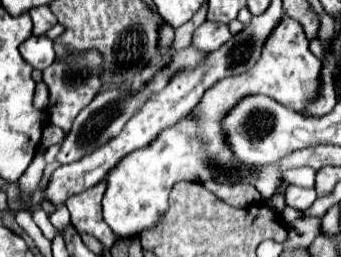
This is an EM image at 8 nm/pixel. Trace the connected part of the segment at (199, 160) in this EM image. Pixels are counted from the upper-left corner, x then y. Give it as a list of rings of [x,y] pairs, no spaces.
[[[283,17],[267,37],[263,55],[251,71],[239,77],[225,77],[209,87],[209,91],[205,91],[203,99],[187,119],[177,123],[177,127],[165,129],[159,139],[151,143],[151,147],[127,155],[109,173],[107,189],[103,195],[103,221],[111,227],[117,239],[139,237],[145,229],[155,227],[169,209],[169,191],[177,181],[211,181],[211,167],[219,167],[223,171],[237,169],[239,161],[235,161],[235,155],[225,143],[225,135],[221,135],[221,117],[229,107],[233,107],[233,103],[237,103],[245,95],[261,93],[301,113],[317,93],[319,73],[321,61],[309,51],[309,39],[305,37],[301,23],[293,21],[291,17]]]

